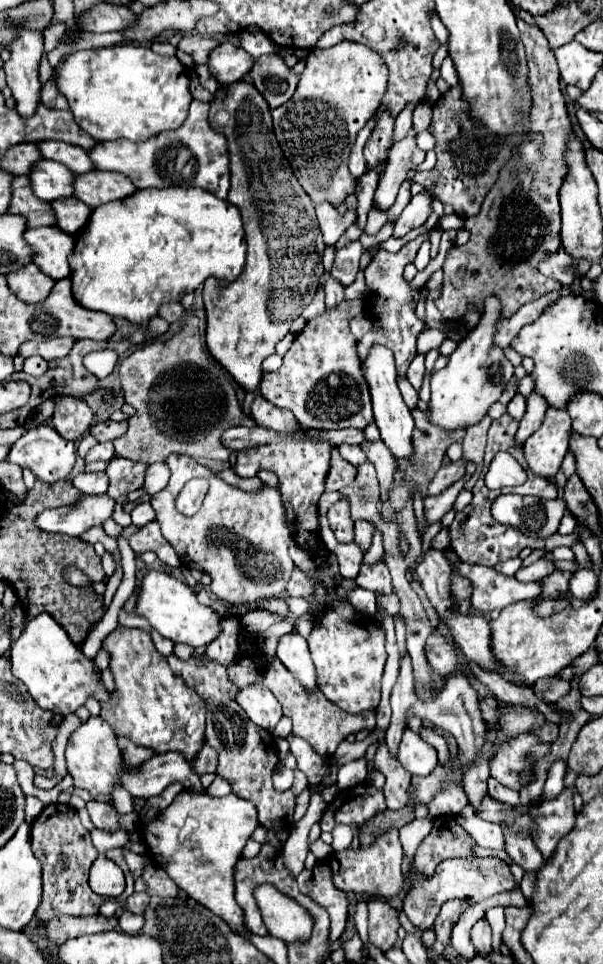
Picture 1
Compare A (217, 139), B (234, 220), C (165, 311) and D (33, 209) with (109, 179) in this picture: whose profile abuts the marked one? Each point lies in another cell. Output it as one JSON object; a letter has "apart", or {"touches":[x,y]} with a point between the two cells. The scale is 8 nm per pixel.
{"A":{"touches":[122,174]},"B":{"touches":[116,200]},"C":"apart","D":"apart"}

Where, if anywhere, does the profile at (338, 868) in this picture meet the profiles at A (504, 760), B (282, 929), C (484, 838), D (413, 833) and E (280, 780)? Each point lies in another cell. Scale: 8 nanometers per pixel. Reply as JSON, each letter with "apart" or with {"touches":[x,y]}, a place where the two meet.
{"A":"apart","B":"apart","C":"apart","D":{"touches":[403,852]},"E":"apart"}

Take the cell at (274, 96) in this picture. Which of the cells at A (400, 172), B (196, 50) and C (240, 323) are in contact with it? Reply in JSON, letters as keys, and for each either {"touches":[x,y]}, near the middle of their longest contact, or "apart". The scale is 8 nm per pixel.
{"A":"apart","B":"apart","C":{"touches":[259,93]}}

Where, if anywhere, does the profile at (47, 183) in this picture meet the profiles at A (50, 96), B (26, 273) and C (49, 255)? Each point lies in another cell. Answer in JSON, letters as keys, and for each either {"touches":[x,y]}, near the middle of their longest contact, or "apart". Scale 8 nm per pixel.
{"A":"apart","B":"apart","C":"apart"}

